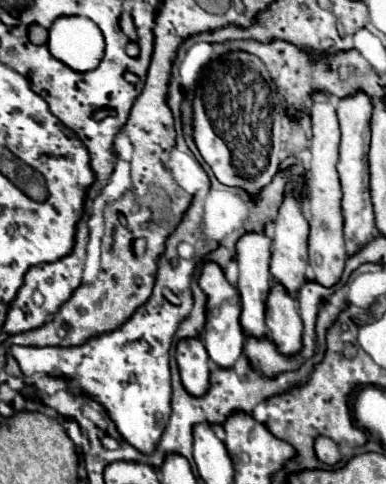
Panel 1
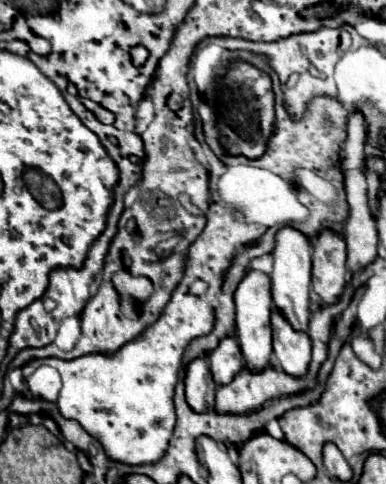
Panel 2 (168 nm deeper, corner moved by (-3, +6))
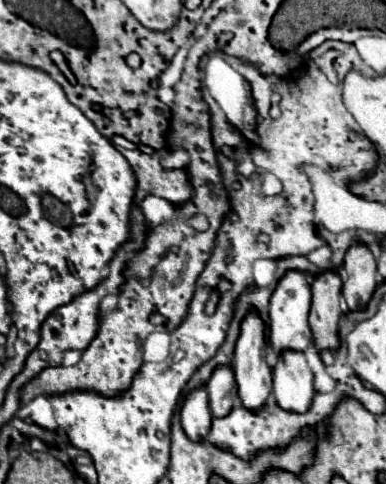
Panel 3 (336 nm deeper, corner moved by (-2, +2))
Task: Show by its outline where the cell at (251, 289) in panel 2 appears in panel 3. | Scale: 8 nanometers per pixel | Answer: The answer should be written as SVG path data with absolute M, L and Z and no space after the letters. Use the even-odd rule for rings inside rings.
M249 313L245 319L243 319L243 325L241 325L241 335L239 335L239 341L237 341L237 347L235 347L235 363L233 363L233 373L235 373L235 381L237 381L237 393L239 393L239 399L241 399L241 405L245 409L249 409L251 413L257 413L269 393L271 393L271 369L265 361L265 325L263 321L257 317L257 313Z

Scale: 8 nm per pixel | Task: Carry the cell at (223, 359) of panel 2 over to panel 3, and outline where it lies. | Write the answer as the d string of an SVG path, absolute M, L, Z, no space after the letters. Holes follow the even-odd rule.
M217 367L205 387L209 395L211 415L213 417L229 415L229 411L237 405L235 375L231 373L231 367Z

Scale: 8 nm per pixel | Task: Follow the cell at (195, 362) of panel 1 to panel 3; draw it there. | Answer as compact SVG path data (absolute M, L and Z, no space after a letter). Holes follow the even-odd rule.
M203 387L191 391L181 409L181 427L191 441L203 441L211 429L211 411Z

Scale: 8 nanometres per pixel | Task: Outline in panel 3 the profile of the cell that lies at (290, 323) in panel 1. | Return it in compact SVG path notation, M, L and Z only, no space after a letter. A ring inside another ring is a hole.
M285 351L273 369L273 395L281 409L293 413L309 411L315 389L313 371L309 369L305 355L299 351Z

